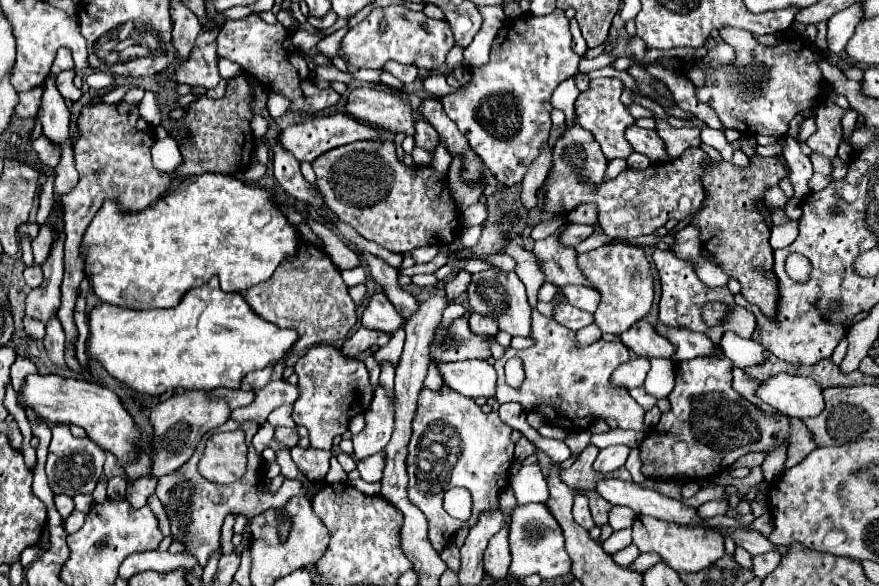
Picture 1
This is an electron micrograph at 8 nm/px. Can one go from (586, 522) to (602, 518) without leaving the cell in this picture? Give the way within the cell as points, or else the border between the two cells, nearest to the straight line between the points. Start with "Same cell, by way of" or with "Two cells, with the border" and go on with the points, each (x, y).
Two cells, with the border (582, 492), (582, 494), (586, 495), (586, 498), (588, 498), (589, 509), (592, 518), (594, 519), (595, 525)

